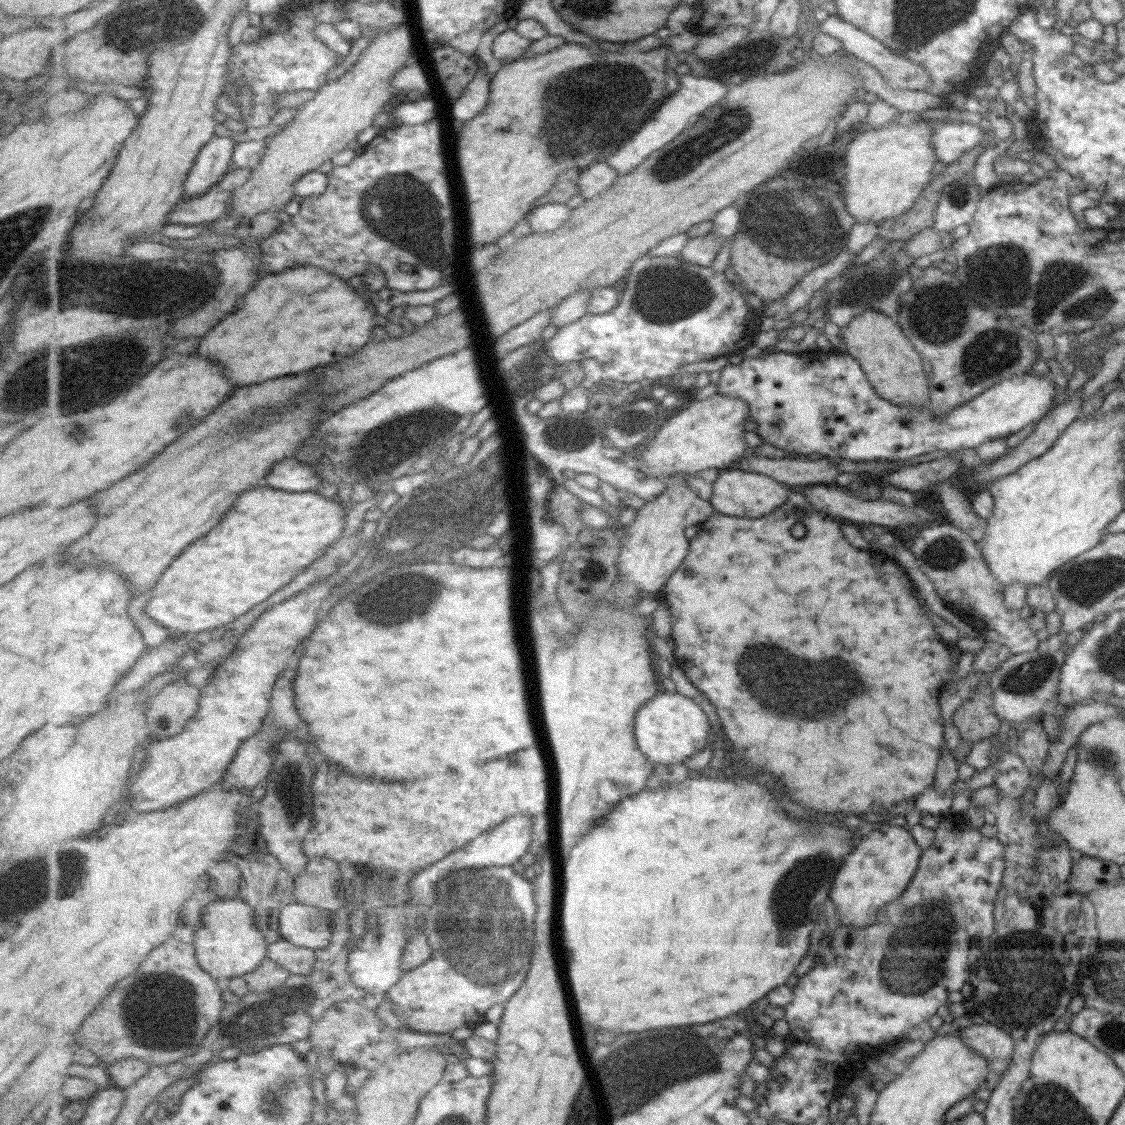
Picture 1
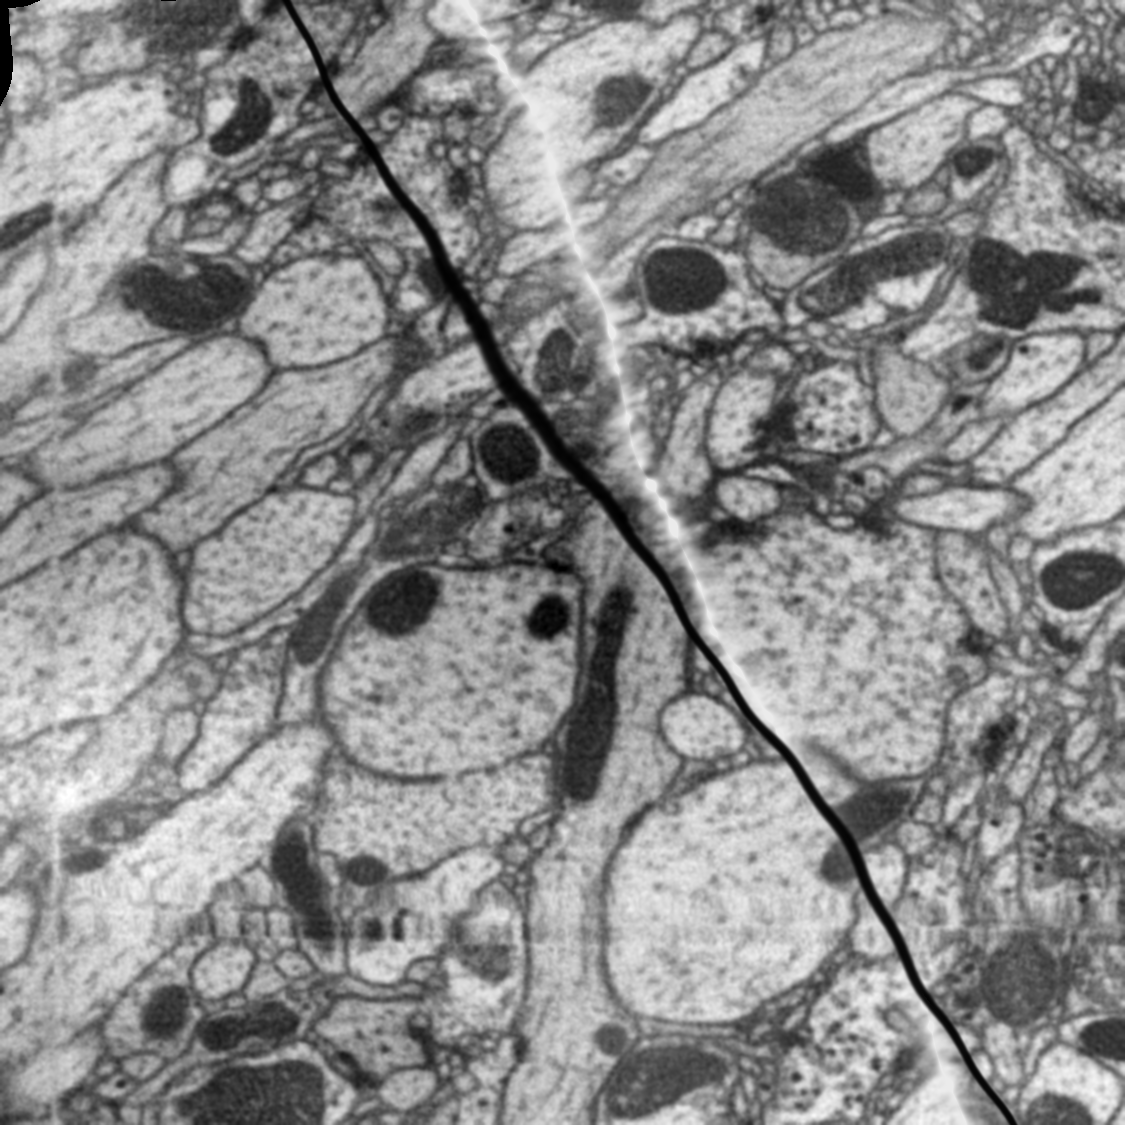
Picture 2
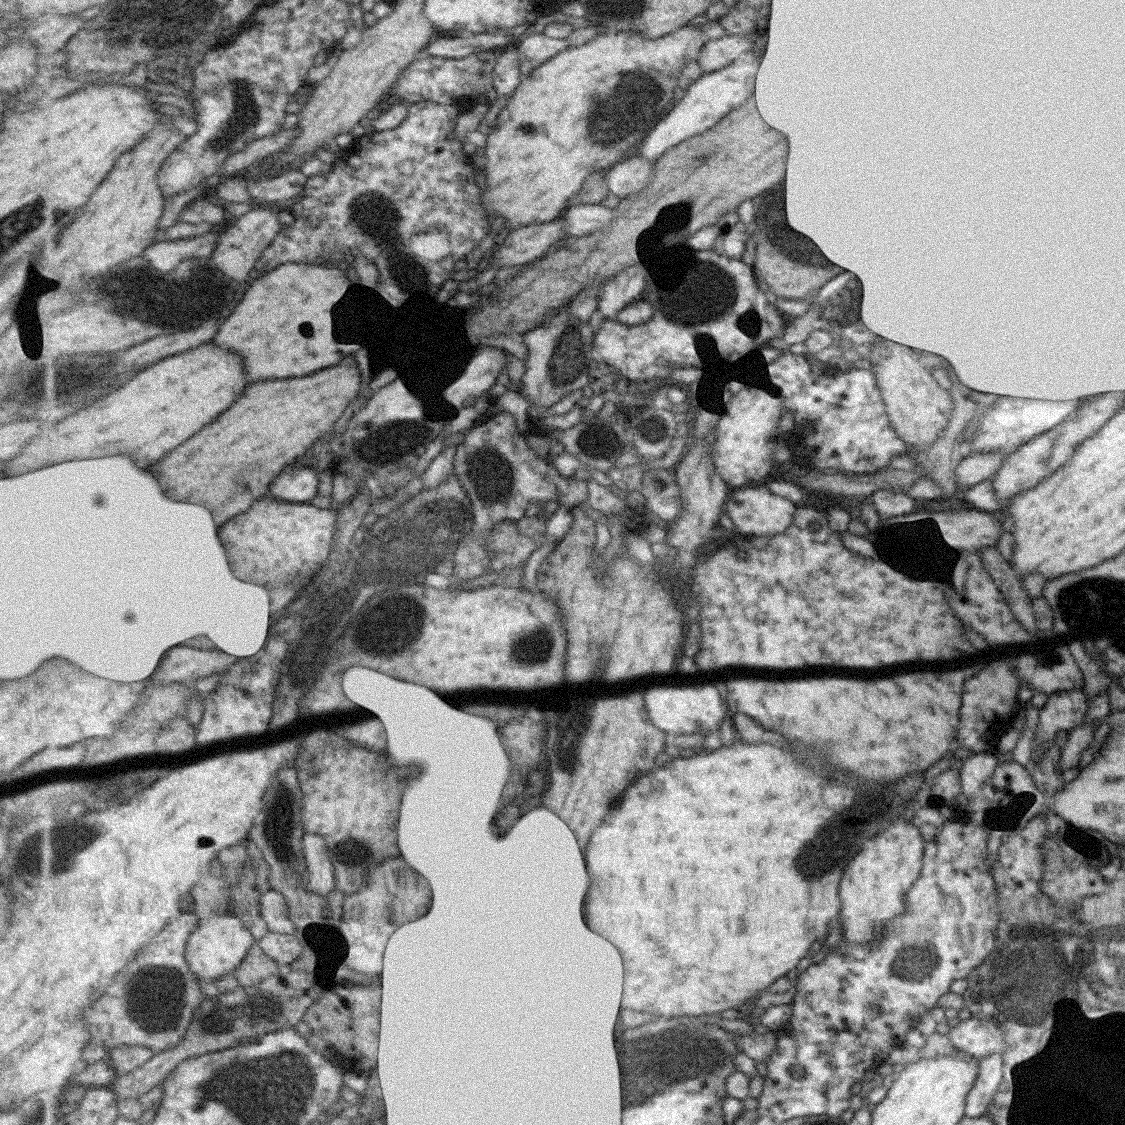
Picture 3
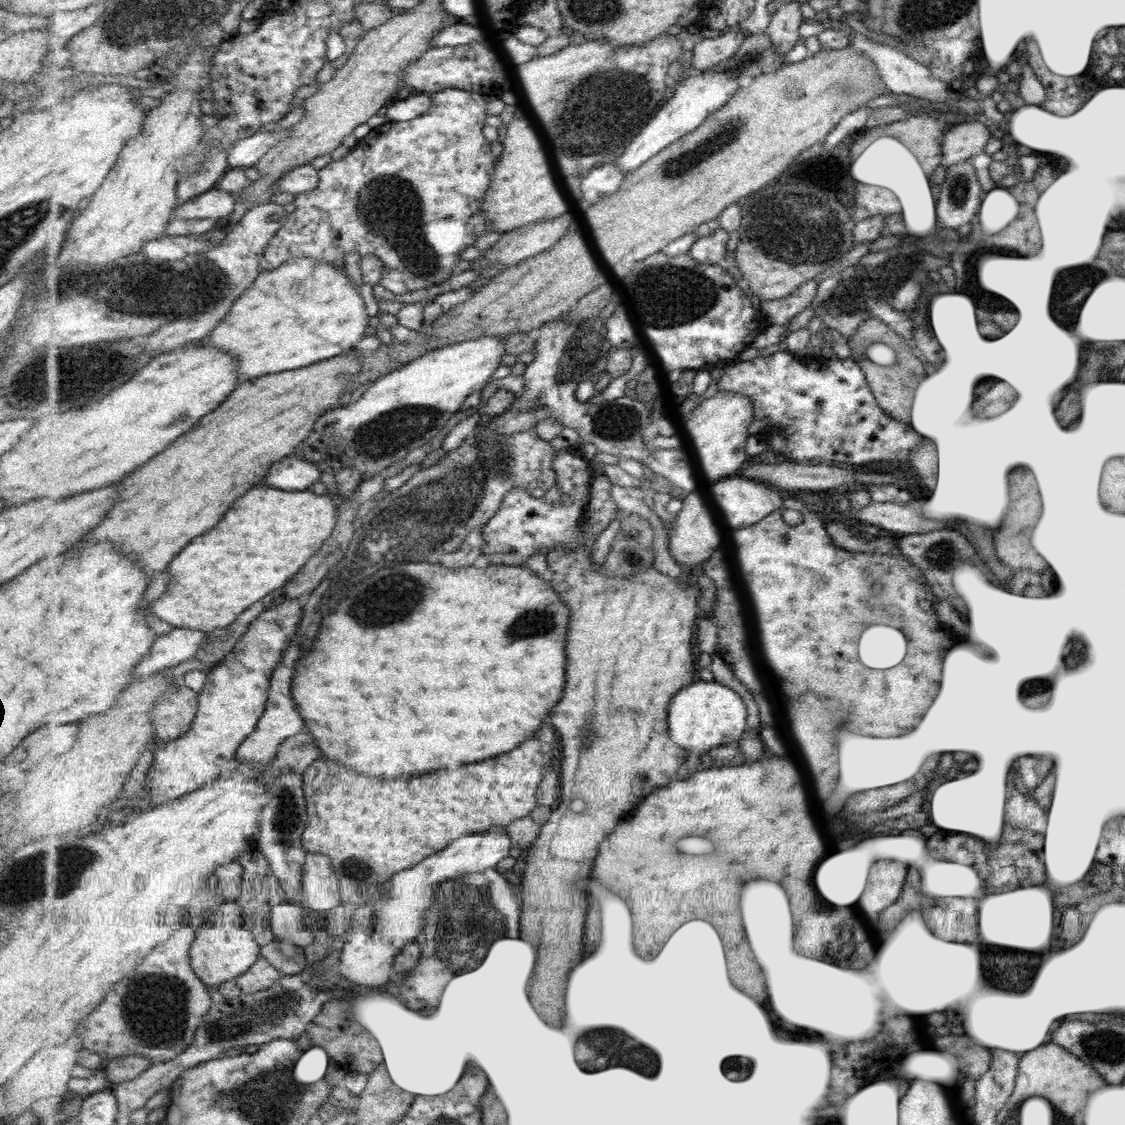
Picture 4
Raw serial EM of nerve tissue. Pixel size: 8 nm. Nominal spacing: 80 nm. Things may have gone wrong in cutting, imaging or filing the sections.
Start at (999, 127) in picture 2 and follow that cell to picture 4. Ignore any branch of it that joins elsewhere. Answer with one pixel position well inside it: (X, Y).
(961, 141)

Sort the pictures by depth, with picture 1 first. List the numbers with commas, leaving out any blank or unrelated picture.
1, 4, 3, 2

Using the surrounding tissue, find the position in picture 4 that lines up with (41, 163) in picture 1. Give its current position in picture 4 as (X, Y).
(40, 162)

